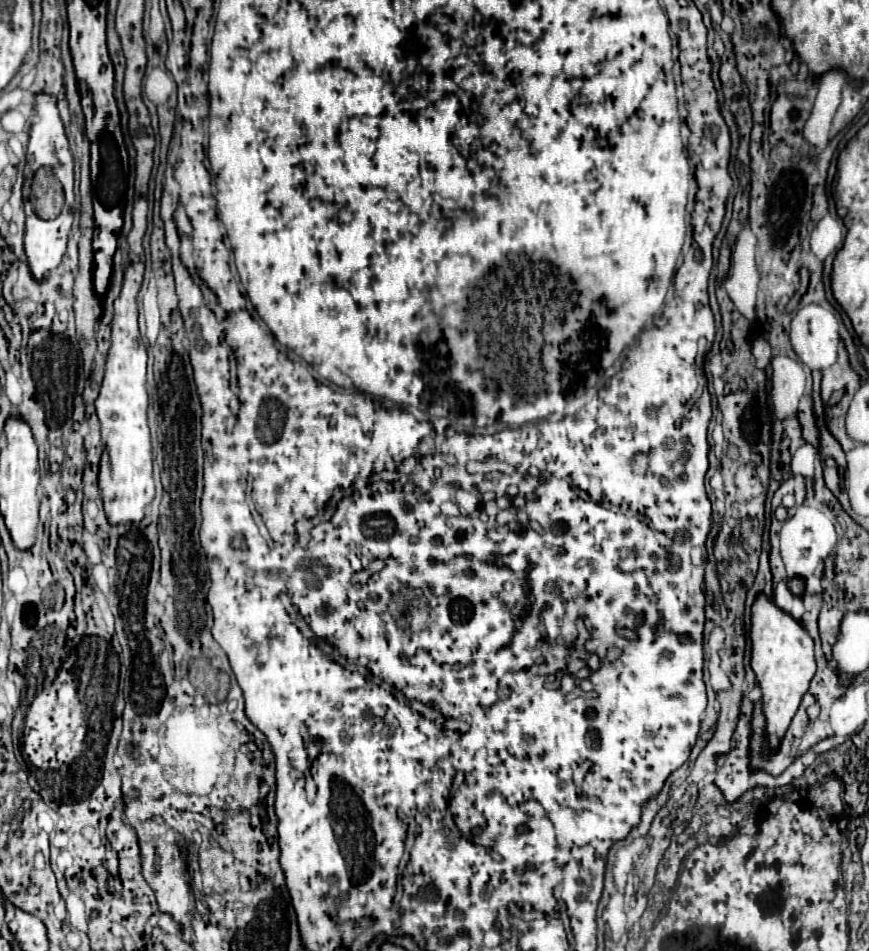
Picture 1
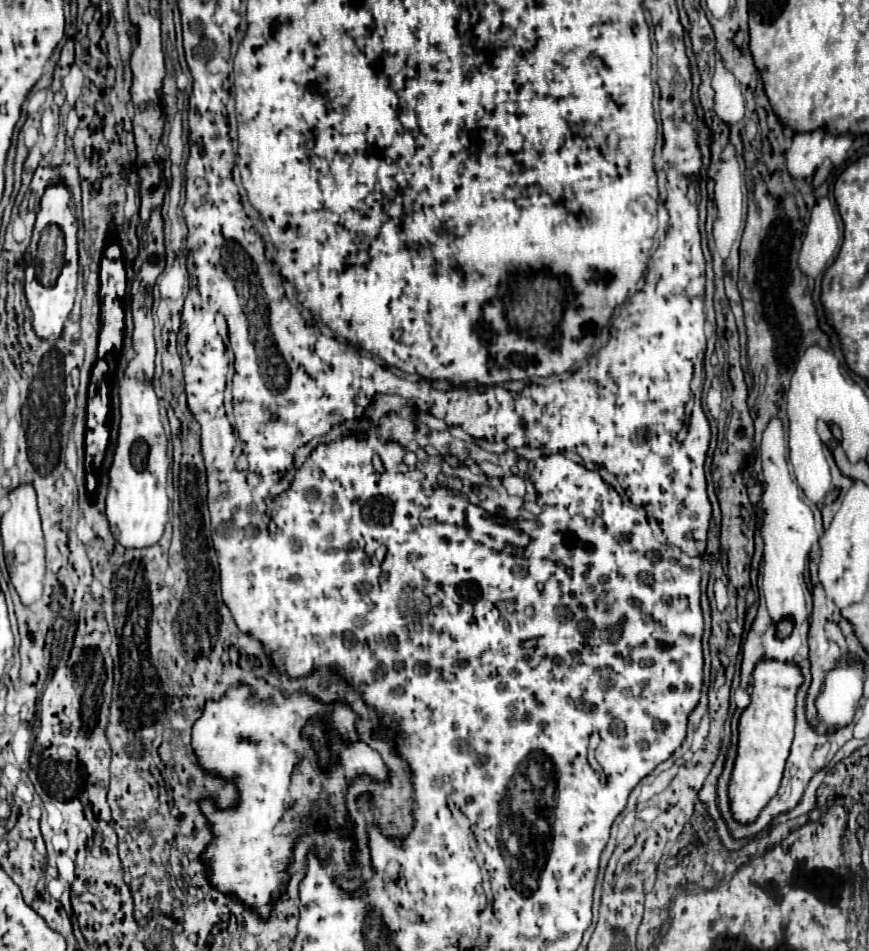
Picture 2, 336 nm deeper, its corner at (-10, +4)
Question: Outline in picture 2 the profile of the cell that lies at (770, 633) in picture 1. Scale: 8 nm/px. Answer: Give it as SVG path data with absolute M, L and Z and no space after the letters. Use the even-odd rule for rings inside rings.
M762 660L756 664L752 674L750 704L742 712L738 722L738 754L728 782L730 812L736 822L754 822L766 802L778 792L790 744L794 738L794 708L796 692L802 684L802 674L796 664Z

